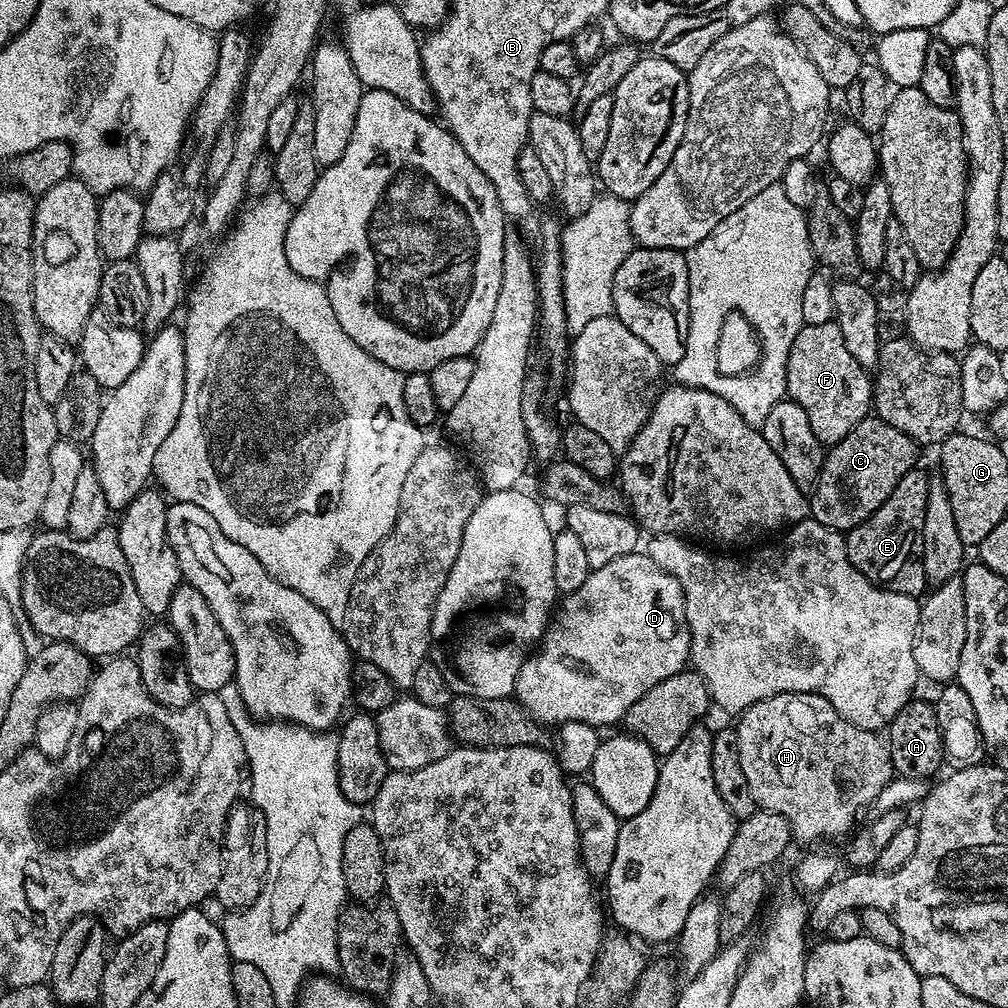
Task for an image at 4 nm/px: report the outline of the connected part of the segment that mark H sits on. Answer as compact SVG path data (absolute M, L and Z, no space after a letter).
M787 692L771 696L762 702L754 702L754 706L739 713L738 720L740 720L740 724L735 725L738 734L738 754L742 757L742 771L746 773L746 782L750 782L750 794L754 794L757 809L782 814L782 818L786 818L786 822L790 826L793 837L797 841L801 840L802 843L808 844L804 846L815 845L812 844L815 840L832 840L835 836L844 835L847 837L857 827L858 821L861 819L861 817L859 818L860 811L863 808L871 809L875 805L878 794L882 794L882 786L886 786L894 778L892 755L888 752L887 743L877 733L862 730L858 726L846 722L836 713L834 706L830 706L830 702L826 702L826 698L813 692Z

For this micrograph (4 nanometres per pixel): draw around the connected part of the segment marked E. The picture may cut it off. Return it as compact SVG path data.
M917 466L907 472L902 482L890 490L890 498L844 537L846 554L863 576L880 588L914 597L919 597L928 584L922 566L922 522L926 518L930 476L922 468Z

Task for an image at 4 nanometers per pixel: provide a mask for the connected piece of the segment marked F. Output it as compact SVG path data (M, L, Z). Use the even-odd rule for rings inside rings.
M834 322L821 324L805 324L798 330L794 338L794 346L790 346L788 365L786 366L787 395L802 410L806 410L806 418L810 418L810 427L813 428L818 442L831 446L842 442L858 422L867 420L872 408L872 383L863 373L858 362L854 362L854 354L846 350L846 338L842 338L842 330Z

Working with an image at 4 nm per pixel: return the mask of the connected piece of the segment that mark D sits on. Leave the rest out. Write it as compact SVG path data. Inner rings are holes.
M637 550L622 558L614 558L614 562L606 562L606 566L591 569L586 582L583 582L578 590L565 595L559 601L554 612L554 619L544 629L544 635L539 641L538 647L525 660L522 670L518 674L514 696L535 720L545 726L559 726L573 720L574 722L592 724L597 730L600 730L603 729L603 724L619 725L624 719L626 710L630 710L630 706L634 706L634 702L638 702L638 698L642 698L642 694L646 694L646 690L658 686L658 682L666 682L666 678L670 678L670 674L685 671L691 655L692 635L686 622L686 606L684 605L682 586L678 586L676 579L670 574L666 574L666 570L662 570L662 566L658 566L658 562L654 562L643 551Z

